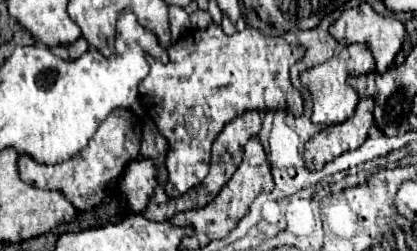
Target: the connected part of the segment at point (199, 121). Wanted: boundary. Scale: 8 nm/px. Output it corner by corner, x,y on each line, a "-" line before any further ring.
210,24
206,30
192,34
192,42
176,42
168,48
168,62
160,62
148,56
150,74
140,82
138,92
140,100
146,106
150,118
154,120
160,134
168,140
170,150
166,158
170,180
166,184
166,194
178,198
188,192
192,186
198,186
210,166
210,148
222,128
248,110
284,110
292,114
302,114
302,96
290,84
288,70
290,66
304,56
302,46
290,46
284,38
270,38
258,32
256,28
246,28
234,36
226,36
220,26

